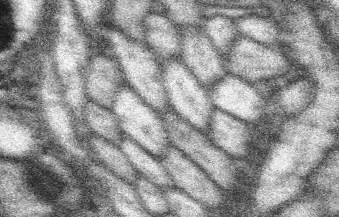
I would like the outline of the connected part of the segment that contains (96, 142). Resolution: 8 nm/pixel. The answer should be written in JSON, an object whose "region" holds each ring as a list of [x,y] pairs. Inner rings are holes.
{"region":[[[93,133],[90,136],[90,147],[114,175],[135,186],[138,171],[118,146]]]}

